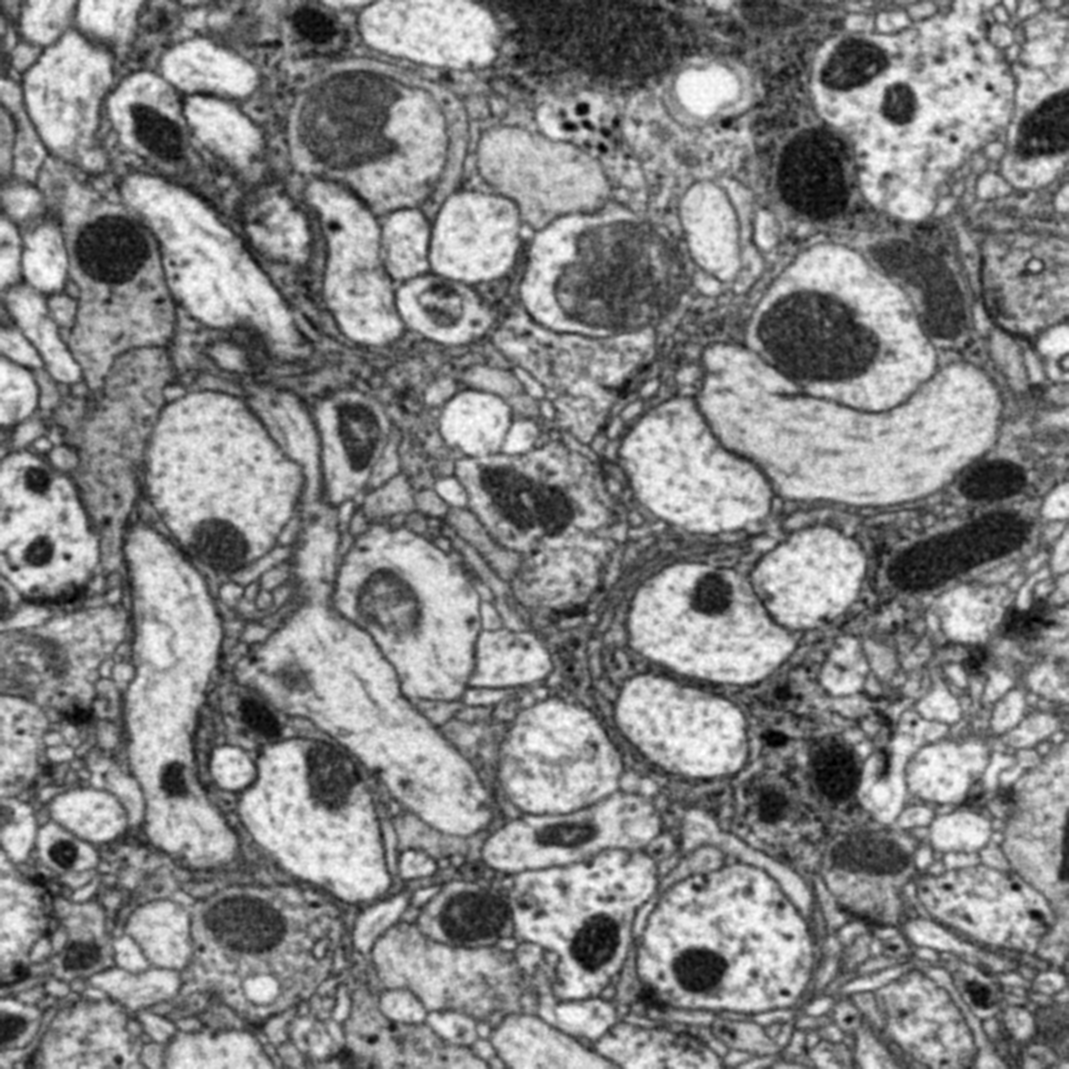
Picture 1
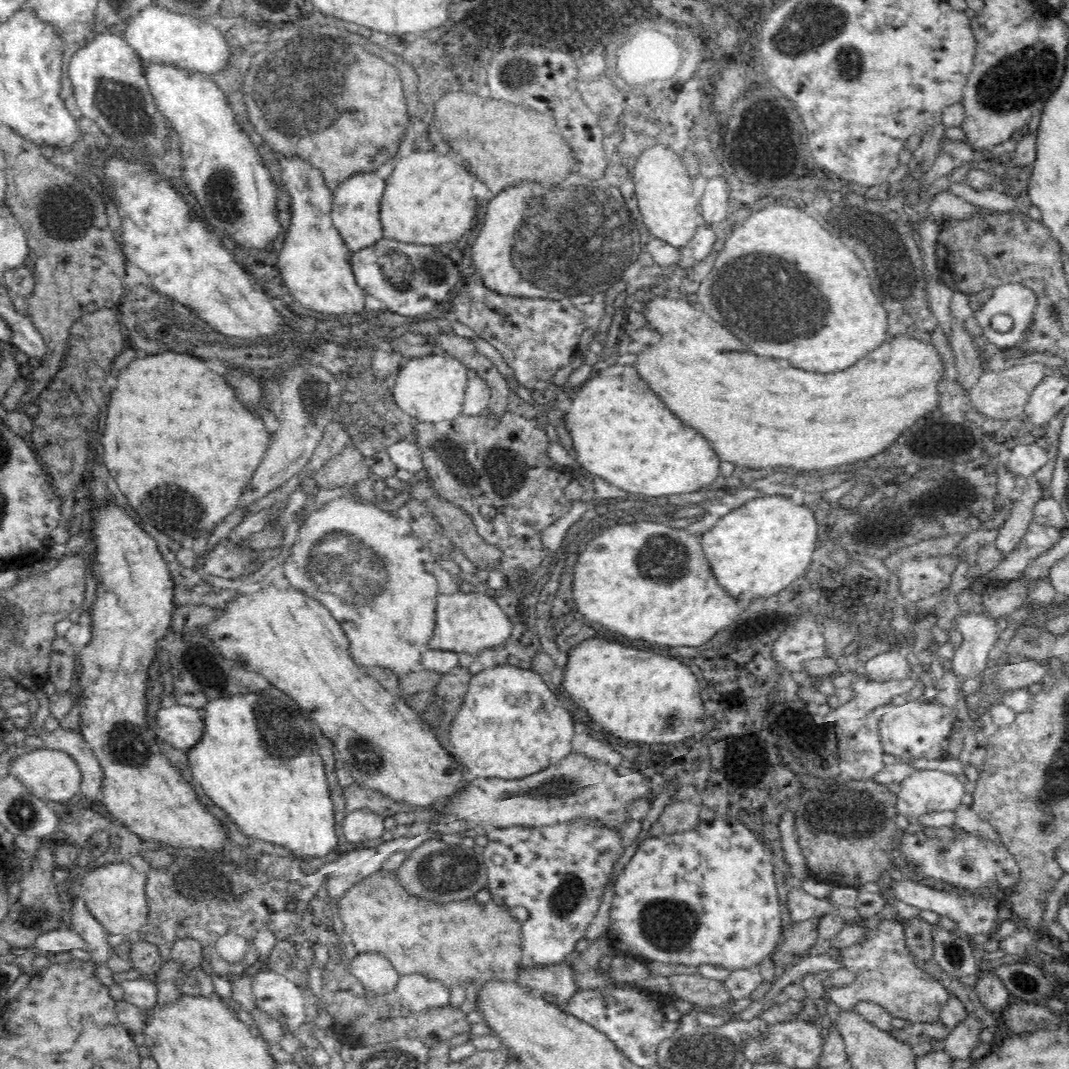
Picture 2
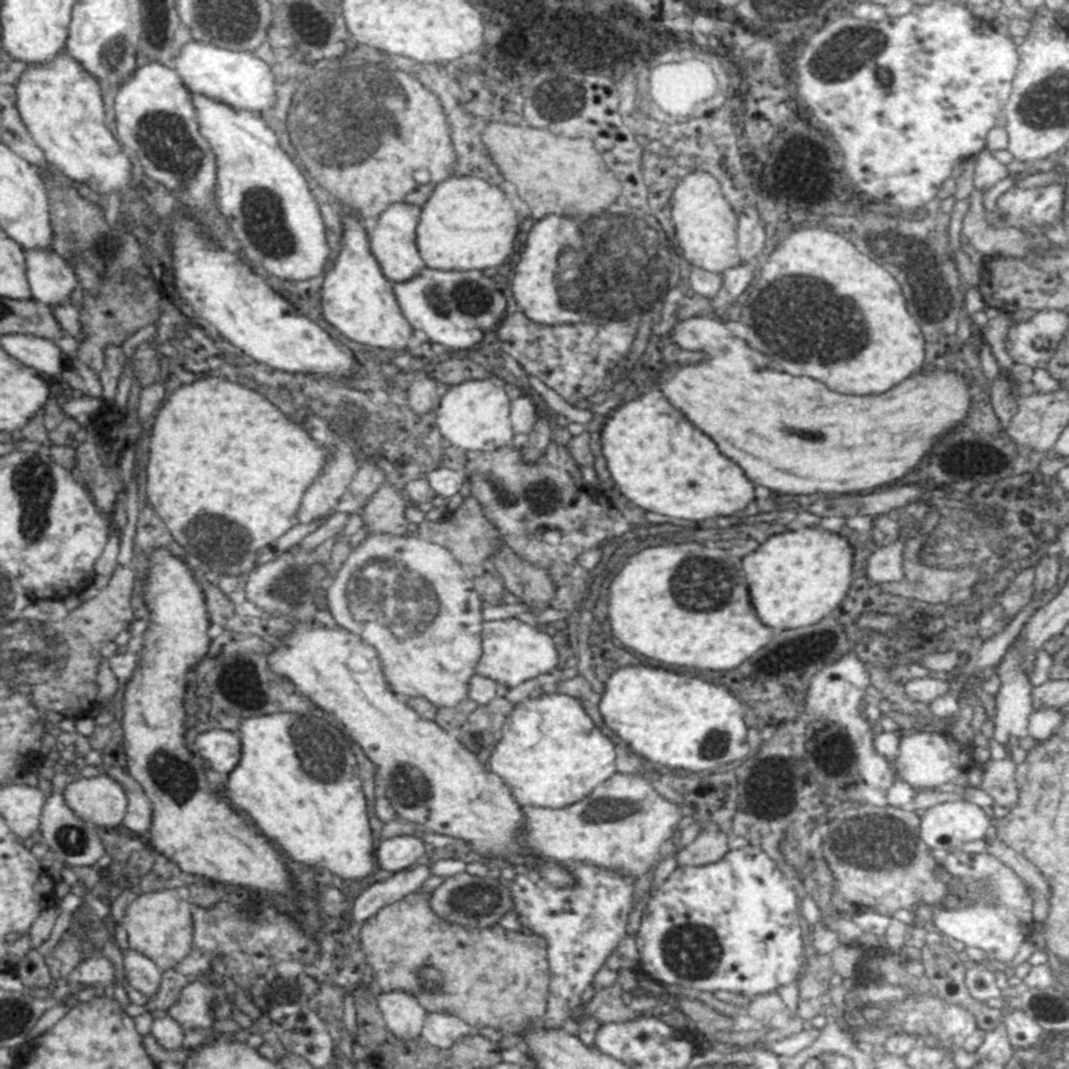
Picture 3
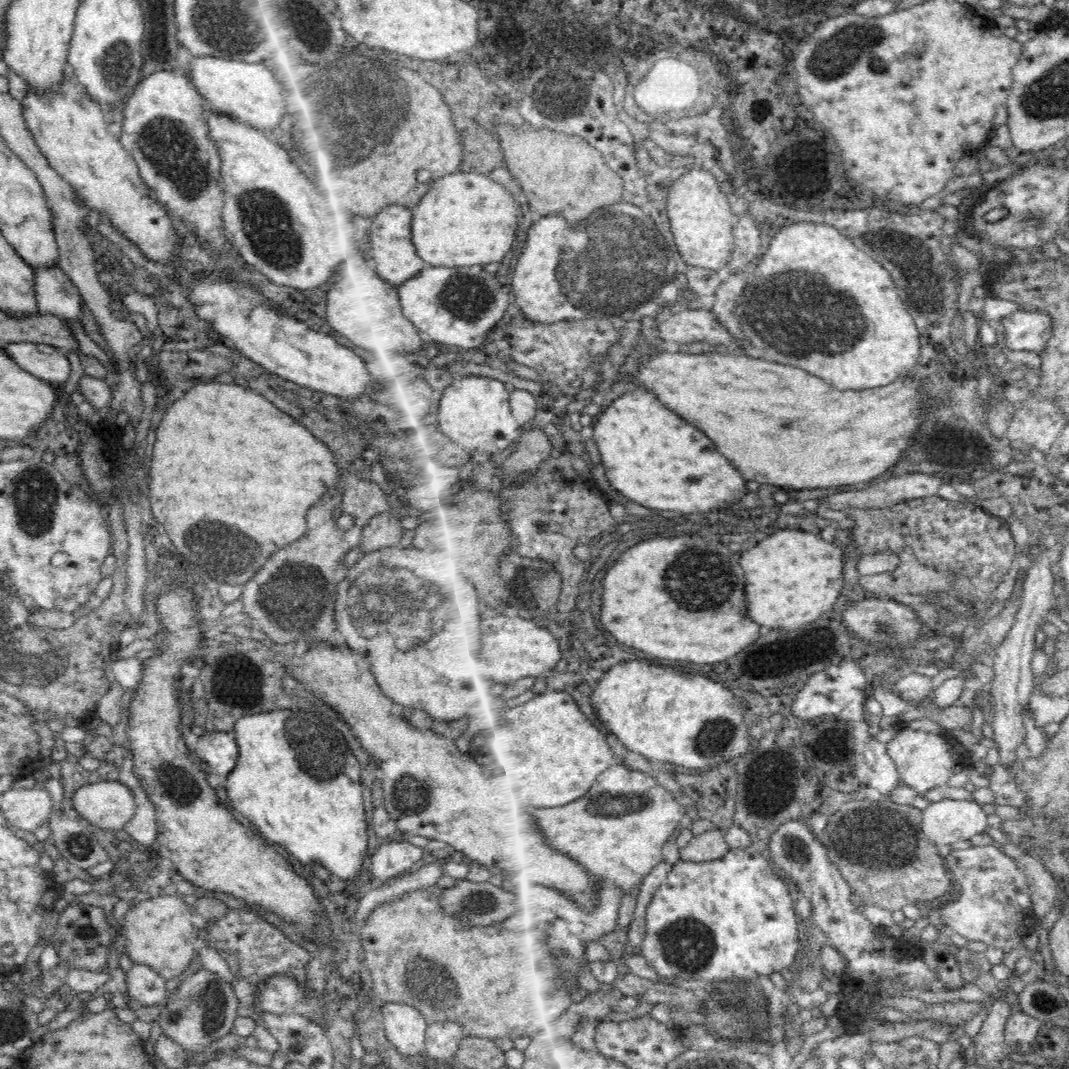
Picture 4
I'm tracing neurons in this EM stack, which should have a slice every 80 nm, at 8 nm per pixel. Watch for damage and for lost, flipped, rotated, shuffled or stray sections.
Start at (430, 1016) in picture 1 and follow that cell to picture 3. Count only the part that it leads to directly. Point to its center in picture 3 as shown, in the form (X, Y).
(441, 1030)

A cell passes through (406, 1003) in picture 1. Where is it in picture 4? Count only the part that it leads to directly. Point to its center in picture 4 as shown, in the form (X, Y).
(406, 1028)

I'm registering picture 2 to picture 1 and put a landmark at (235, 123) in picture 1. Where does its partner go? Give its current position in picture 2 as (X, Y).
(190, 85)

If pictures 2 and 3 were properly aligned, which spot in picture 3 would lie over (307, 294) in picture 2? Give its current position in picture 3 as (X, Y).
(348, 320)

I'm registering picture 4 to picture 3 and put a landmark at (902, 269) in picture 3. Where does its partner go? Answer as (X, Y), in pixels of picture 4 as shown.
(901, 264)

